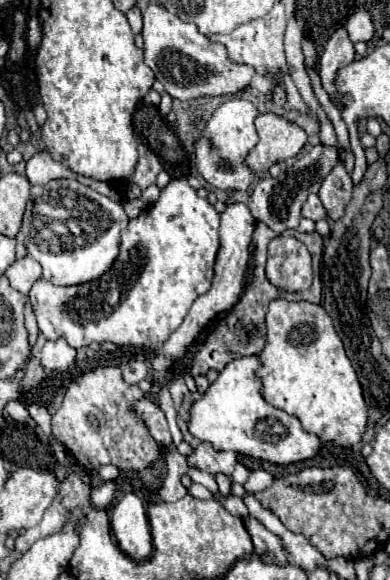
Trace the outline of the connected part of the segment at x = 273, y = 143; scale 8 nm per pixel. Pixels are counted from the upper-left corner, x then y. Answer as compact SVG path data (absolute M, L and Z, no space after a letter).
M276 113L258 115L256 129L260 141L252 153L248 153L248 165L254 171L268 171L274 163L296 157L308 139L302 127Z

